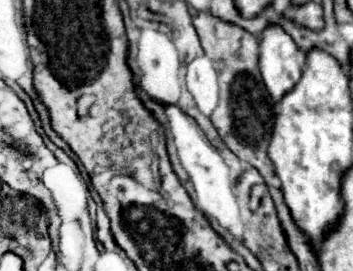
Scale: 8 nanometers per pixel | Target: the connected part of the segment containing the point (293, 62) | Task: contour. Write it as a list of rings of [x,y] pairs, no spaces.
[[[268,24],[260,32],[260,72],[272,100],[294,88],[294,82],[302,76],[304,62],[306,54],[280,24]]]

